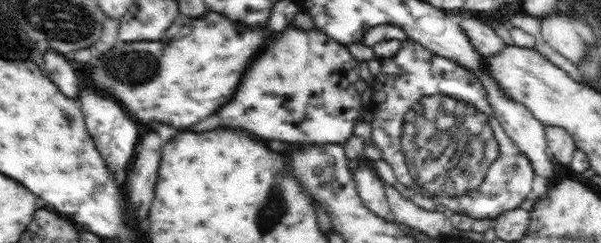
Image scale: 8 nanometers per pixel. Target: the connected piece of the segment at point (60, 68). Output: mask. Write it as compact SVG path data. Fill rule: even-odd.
M47 49L45 55L45 75L63 91L67 93L67 97L79 97L79 79L75 75L75 69L71 67L71 63L61 57L59 53Z

